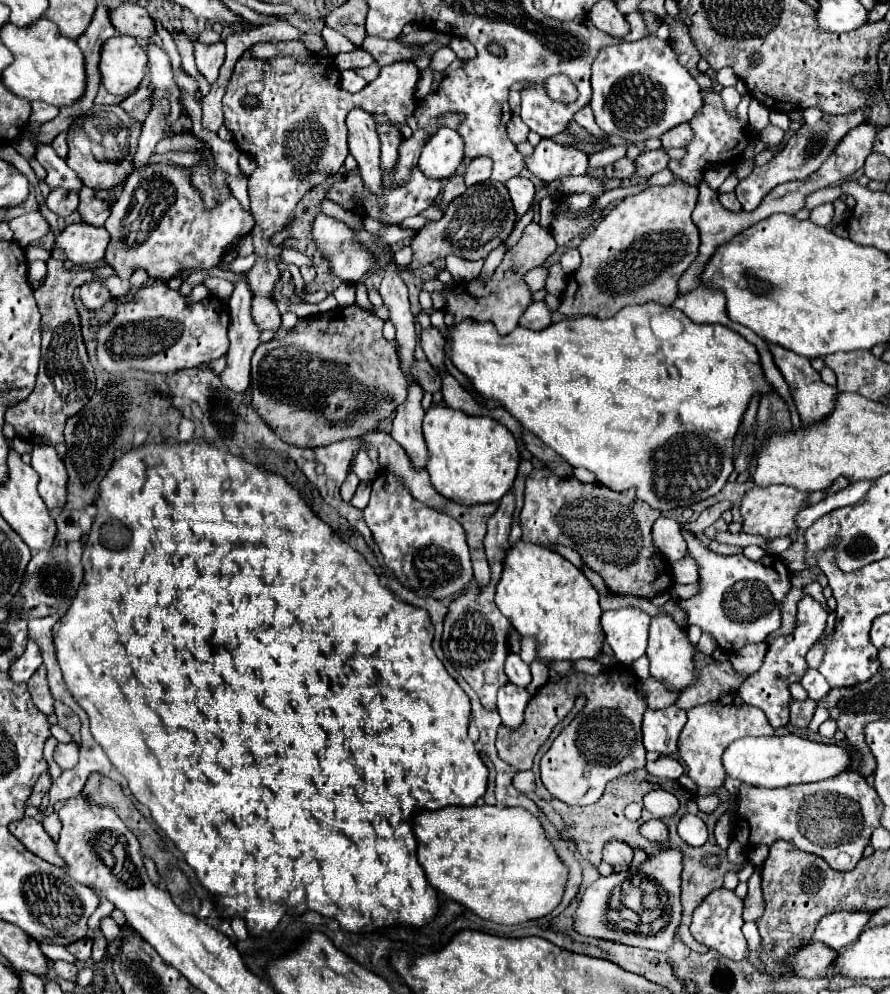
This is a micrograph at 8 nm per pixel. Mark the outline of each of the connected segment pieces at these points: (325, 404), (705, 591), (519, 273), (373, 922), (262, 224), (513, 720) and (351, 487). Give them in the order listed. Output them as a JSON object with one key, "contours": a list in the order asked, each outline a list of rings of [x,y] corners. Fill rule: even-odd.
{"contours":[[[[354,304],[354,306],[336,308],[336,310],[330,310],[330,312],[324,312],[324,314],[318,314],[314,318],[298,322],[296,330],[290,336],[286,336],[284,340],[270,340],[266,344],[260,344],[254,352],[254,358],[252,358],[252,406],[266,420],[266,424],[270,424],[276,434],[280,434],[280,438],[284,442],[296,444],[296,446],[308,446],[308,448],[326,446],[326,444],[332,444],[332,442],[338,442],[338,440],[344,440],[344,438],[358,438],[360,434],[366,434],[366,432],[374,430],[380,424],[380,420],[388,418],[396,410],[396,406],[400,402],[404,402],[406,386],[408,386],[404,374],[398,368],[396,342],[386,342],[384,340],[382,326],[384,326],[382,318],[378,318],[376,314],[366,312],[366,310],[362,310]]],[[[682,530],[682,534],[688,542],[688,552],[696,558],[700,568],[700,594],[680,600],[680,606],[688,614],[688,624],[696,624],[712,634],[718,648],[728,654],[742,650],[746,644],[764,642],[766,636],[780,626],[780,602],[784,602],[792,588],[790,572],[784,562],[778,558],[768,562],[768,556],[758,562],[748,560],[744,554],[720,556],[704,548],[694,534],[688,534],[686,530]]],[[[536,222],[528,224],[520,242],[506,252],[502,264],[496,268],[494,276],[484,286],[478,280],[466,282],[464,288],[462,284],[454,284],[452,292],[446,294],[446,310],[454,312],[456,316],[454,322],[462,322],[462,318],[490,320],[496,324],[500,334],[510,334],[520,324],[520,316],[524,314],[524,308],[532,304],[532,290],[528,288],[524,274],[542,266],[548,260],[548,256],[554,252],[556,252],[556,242],[550,230]]],[[[164,440],[158,444],[146,442],[142,446],[130,448],[126,454],[122,454],[120,458],[116,458],[112,462],[110,470],[102,478],[98,494],[94,498],[94,506],[96,506],[96,516],[94,516],[94,522],[92,522],[92,528],[88,532],[88,540],[84,542],[84,552],[82,552],[84,582],[80,584],[80,590],[76,592],[76,598],[72,600],[68,614],[64,614],[64,618],[60,618],[60,622],[56,622],[56,626],[52,628],[54,646],[56,646],[56,660],[62,670],[62,680],[66,684],[66,688],[70,690],[70,694],[74,696],[74,700],[78,702],[78,706],[84,708],[84,712],[88,714],[90,730],[92,730],[92,736],[96,738],[96,742],[104,748],[104,752],[110,758],[110,762],[114,764],[114,768],[122,776],[128,778],[130,792],[136,796],[136,800],[150,810],[156,824],[166,832],[166,836],[184,854],[186,862],[194,868],[200,884],[214,896],[218,908],[222,910],[220,916],[226,916],[226,918],[230,918],[234,914],[244,916],[250,934],[260,934],[262,930],[274,930],[274,926],[280,922],[289,906],[296,908],[298,914],[306,912],[306,910],[314,910],[322,916],[336,918],[340,922],[342,930],[346,930],[346,932],[362,932],[366,928],[378,930],[378,928],[394,926],[394,924],[408,924],[408,926],[418,928],[418,926],[424,926],[426,922],[430,922],[438,910],[438,896],[436,896],[436,890],[428,884],[426,874],[416,858],[416,838],[412,834],[412,816],[420,810],[440,810],[450,804],[454,804],[454,806],[476,804],[476,800],[482,798],[486,792],[488,768],[482,762],[480,754],[476,752],[474,742],[466,734],[468,718],[470,718],[470,698],[458,686],[458,682],[446,672],[444,664],[436,658],[436,654],[432,650],[434,628],[428,618],[428,612],[422,608],[416,608],[412,604],[406,604],[402,600],[396,600],[388,588],[380,586],[374,568],[364,560],[364,556],[360,552],[356,552],[340,536],[336,536],[326,522],[322,522],[318,516],[314,516],[314,512],[310,510],[306,500],[300,496],[300,492],[294,486],[290,486],[290,482],[284,476],[280,476],[268,468],[260,468],[254,462],[244,460],[242,456],[228,454],[226,450],[220,450],[204,440],[190,440],[190,442]]],[[[248,52],[238,60],[232,78],[226,88],[226,96],[222,100],[224,104],[224,122],[232,130],[234,140],[242,152],[248,152],[256,158],[258,168],[248,178],[248,194],[252,204],[252,214],[256,218],[256,226],[252,230],[254,234],[254,252],[260,256],[260,260],[254,264],[254,268],[248,272],[248,282],[254,292],[252,300],[252,316],[260,330],[278,330],[282,326],[282,316],[274,302],[274,288],[280,280],[278,272],[278,254],[280,248],[274,248],[270,244],[270,236],[280,232],[284,224],[294,214],[294,206],[298,200],[316,184],[324,182],[326,176],[336,174],[340,166],[344,164],[344,158],[348,154],[346,144],[346,114],[360,106],[368,110],[370,114],[386,114],[392,122],[406,122],[406,116],[410,116],[416,108],[416,84],[420,80],[418,66],[414,62],[396,62],[390,66],[384,66],[380,70],[380,76],[370,82],[362,92],[350,94],[344,88],[340,88],[340,74],[334,62],[328,58],[310,58],[306,62],[298,62],[294,58],[270,58],[270,60],[256,60]],[[248,96],[254,96],[258,100],[256,106],[246,106],[244,100]]],[[[506,684],[498,690],[498,714],[502,718],[504,726],[510,726],[510,730],[518,730],[524,722],[524,708],[530,700],[530,694],[526,688],[518,688],[514,684]]],[[[350,472],[350,474],[348,474],[348,478],[346,478],[346,480],[344,480],[344,484],[342,484],[342,490],[340,490],[340,496],[342,496],[342,500],[344,500],[344,502],[350,502],[350,500],[352,500],[352,494],[356,492],[358,484],[360,484],[358,476],[356,476],[354,472]]]]}

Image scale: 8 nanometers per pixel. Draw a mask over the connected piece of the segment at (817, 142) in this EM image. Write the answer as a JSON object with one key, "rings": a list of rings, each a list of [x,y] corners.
{"rings":[[[804,108],[802,110],[802,118],[804,124],[802,128],[784,144],[784,148],[780,148],[774,158],[764,164],[764,166],[756,166],[752,170],[752,174],[746,180],[740,180],[740,184],[736,186],[736,196],[742,204],[744,210],[756,210],[762,202],[762,198],[778,184],[790,182],[790,180],[806,180],[810,174],[814,174],[832,154],[832,148],[836,148],[840,144],[840,138],[844,138],[844,134],[848,134],[848,130],[860,126],[862,122],[866,122],[866,108],[860,108],[852,114],[844,114],[844,116],[832,116],[832,114],[824,114],[820,108]]]}

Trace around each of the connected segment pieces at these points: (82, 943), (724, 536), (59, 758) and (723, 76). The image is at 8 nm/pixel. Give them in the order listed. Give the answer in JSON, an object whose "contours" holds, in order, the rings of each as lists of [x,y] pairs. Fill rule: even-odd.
{"contours":[[[[82,938],[82,940],[76,940],[72,944],[66,946],[70,954],[74,954],[76,960],[88,960],[92,956],[92,940],[90,938]]],[[[718,532],[712,540],[716,540],[716,542],[726,542],[726,544],[736,544],[736,546],[750,546],[750,544],[758,544],[758,546],[762,546],[764,548],[764,544],[768,542],[768,540],[764,540],[764,538],[760,538],[760,536],[748,536],[746,532],[738,532],[738,534],[732,534],[732,532]]],[[[76,742],[58,744],[56,750],[54,750],[54,762],[56,762],[62,770],[74,768],[76,762],[78,762],[78,744],[76,744]]],[[[725,67],[716,73],[716,80],[723,86],[735,86],[738,81],[738,76],[730,67]]]]}

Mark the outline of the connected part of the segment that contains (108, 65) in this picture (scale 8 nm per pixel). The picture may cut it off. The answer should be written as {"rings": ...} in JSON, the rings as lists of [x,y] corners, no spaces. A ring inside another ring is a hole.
{"rings":[[[112,36],[100,50],[102,86],[110,94],[134,92],[144,78],[144,66],[146,52],[132,36]]]}

